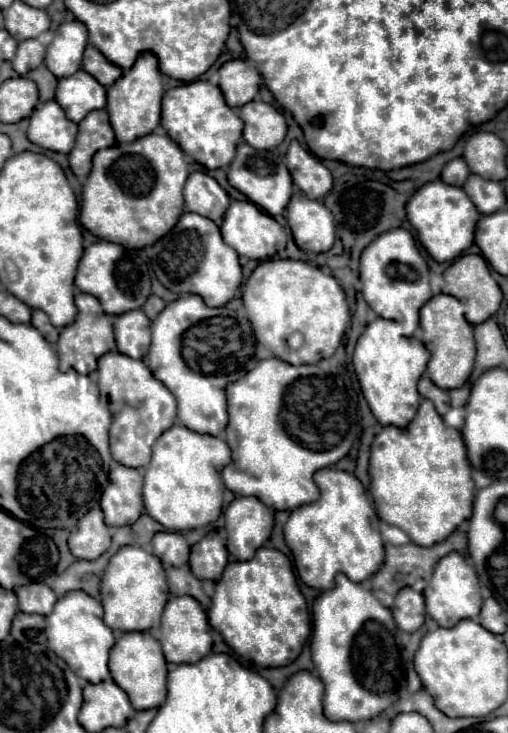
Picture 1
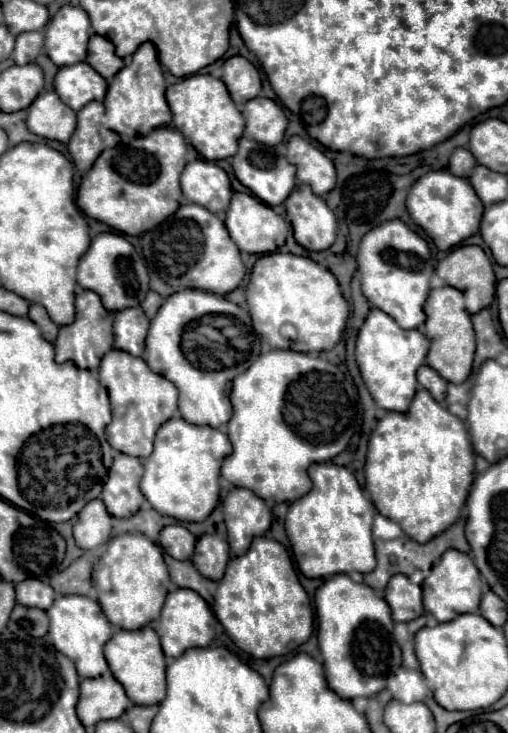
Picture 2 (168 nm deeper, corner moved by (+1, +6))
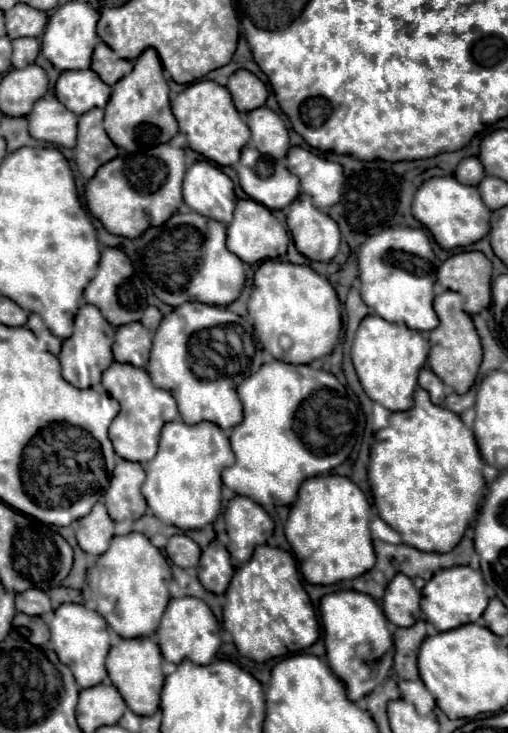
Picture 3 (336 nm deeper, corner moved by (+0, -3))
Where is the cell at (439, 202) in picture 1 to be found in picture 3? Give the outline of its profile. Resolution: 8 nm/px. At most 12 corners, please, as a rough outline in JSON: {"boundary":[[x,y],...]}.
{"boundary":[[455,176],[421,184],[413,216],[445,248],[481,240],[491,210]]}

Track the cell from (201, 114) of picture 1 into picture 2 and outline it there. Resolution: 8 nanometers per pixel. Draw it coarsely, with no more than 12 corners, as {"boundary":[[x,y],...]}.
{"boundary":[[224,83],[166,91],[174,127],[208,161],[236,155],[244,117]]}

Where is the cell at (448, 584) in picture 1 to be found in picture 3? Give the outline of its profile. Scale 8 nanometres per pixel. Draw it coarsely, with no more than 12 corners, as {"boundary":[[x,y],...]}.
{"boundary":[[471,566],[435,572],[421,610],[441,632],[477,622],[489,598]]}

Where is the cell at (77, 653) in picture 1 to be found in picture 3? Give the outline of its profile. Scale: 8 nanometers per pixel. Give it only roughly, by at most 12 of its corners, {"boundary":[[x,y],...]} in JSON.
{"boundary":[[83,604],[49,622],[53,650],[81,688],[107,676],[109,628]]}

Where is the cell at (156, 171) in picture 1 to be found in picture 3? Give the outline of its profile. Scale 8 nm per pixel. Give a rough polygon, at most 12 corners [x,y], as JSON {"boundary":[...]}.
{"boundary":[[185,152],[113,158],[85,188],[95,218],[137,238],[179,208]]}

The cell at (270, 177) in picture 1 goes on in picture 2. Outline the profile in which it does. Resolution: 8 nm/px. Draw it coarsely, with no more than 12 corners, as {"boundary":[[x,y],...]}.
{"boundary":[[246,137],[236,179],[270,207],[296,185],[296,167]]}

